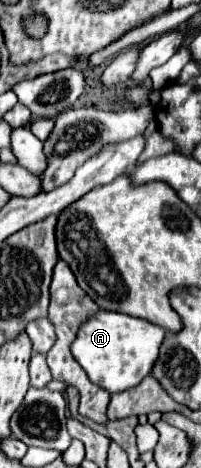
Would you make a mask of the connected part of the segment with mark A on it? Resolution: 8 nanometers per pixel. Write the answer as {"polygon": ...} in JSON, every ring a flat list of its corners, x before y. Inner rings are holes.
{"polygon":[[100,309,94,317,80,325,70,351,80,367,88,373,92,383,108,389,108,393,118,393,138,385,138,381,150,373,154,357,158,357,158,347,164,339,164,333,166,331,162,327,144,319]]}

